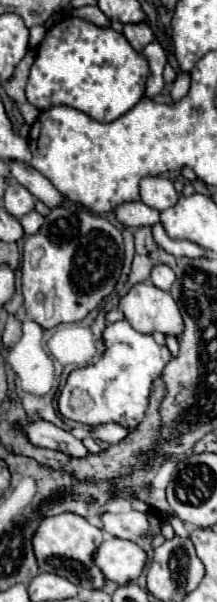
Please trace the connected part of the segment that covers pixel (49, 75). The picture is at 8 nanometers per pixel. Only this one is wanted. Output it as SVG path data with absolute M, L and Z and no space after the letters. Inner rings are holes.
M63 18L47 30L37 50L27 84L27 102L39 110L71 106L97 122L113 122L143 98L147 74L145 56L135 52L123 34L97 28L81 18Z

